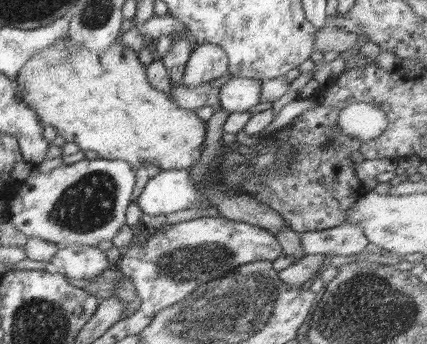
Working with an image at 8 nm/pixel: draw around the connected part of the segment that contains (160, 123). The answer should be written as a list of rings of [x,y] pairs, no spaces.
[[[62,37],[51,46],[33,54],[19,70],[16,85],[21,89],[21,100],[31,107],[43,127],[51,125],[65,141],[77,143],[79,149],[95,151],[99,158],[123,160],[134,169],[145,162],[154,162],[161,171],[190,170],[197,161],[193,151],[205,141],[206,123],[195,110],[181,109],[163,91],[157,91],[148,81],[146,66],[139,62],[138,53],[120,40],[107,48],[93,52],[83,46],[67,50],[68,37]]]

